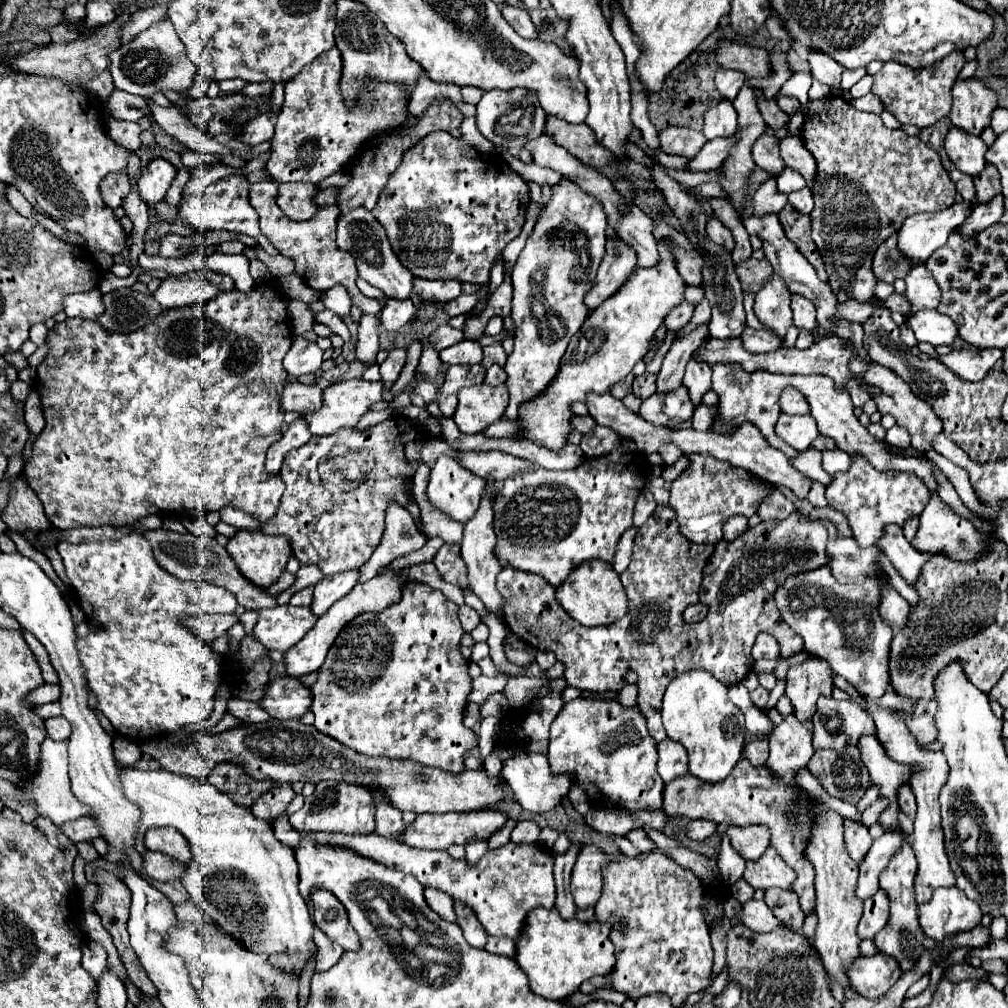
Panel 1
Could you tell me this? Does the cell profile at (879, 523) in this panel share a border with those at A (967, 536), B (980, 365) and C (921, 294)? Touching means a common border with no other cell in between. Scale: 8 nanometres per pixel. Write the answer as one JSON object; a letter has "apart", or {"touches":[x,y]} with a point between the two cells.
{"A":{"touches":[925,506]},"B":"apart","C":"apart"}

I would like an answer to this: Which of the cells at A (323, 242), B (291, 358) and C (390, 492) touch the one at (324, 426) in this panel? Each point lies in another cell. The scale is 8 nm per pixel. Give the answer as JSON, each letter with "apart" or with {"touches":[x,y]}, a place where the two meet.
{"A":"apart","B":"apart","C":{"touches":[335,432]}}

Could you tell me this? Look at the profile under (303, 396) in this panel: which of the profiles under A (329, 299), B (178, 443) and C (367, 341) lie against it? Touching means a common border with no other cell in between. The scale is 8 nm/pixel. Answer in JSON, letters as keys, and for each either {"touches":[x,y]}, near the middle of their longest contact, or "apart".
{"A":"apart","B":{"touches":[280,398]},"C":"apart"}

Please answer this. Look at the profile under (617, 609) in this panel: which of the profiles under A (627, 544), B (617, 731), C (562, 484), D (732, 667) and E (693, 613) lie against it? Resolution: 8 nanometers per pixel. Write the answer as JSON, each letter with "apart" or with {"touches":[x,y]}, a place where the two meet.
{"A":{"touches":[615,569]},"B":"apart","C":{"touches":[580,564]},"D":{"touches":[598,625]},"E":"apart"}

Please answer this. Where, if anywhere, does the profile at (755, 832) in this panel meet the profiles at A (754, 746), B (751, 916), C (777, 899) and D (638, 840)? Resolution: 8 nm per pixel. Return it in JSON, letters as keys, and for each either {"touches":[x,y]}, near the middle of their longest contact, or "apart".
{"A":"apart","B":"apart","C":"apart","D":"apart"}

